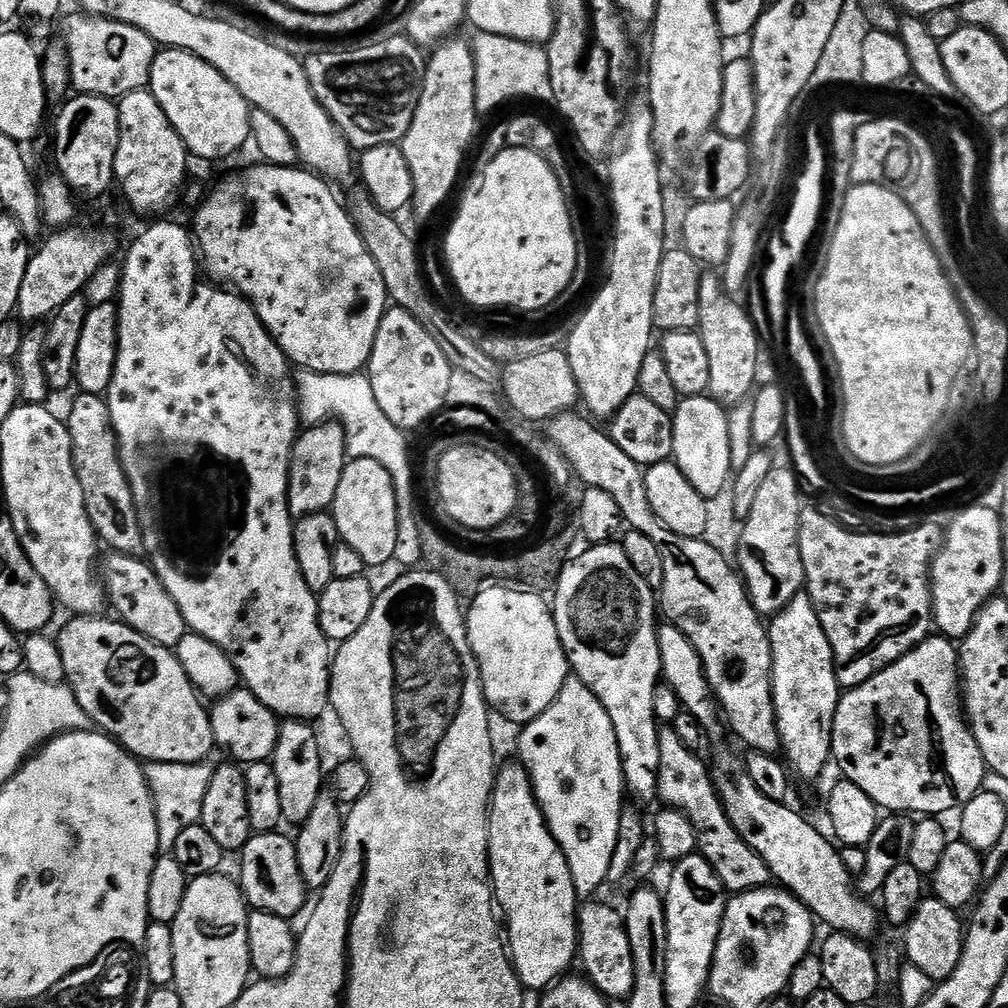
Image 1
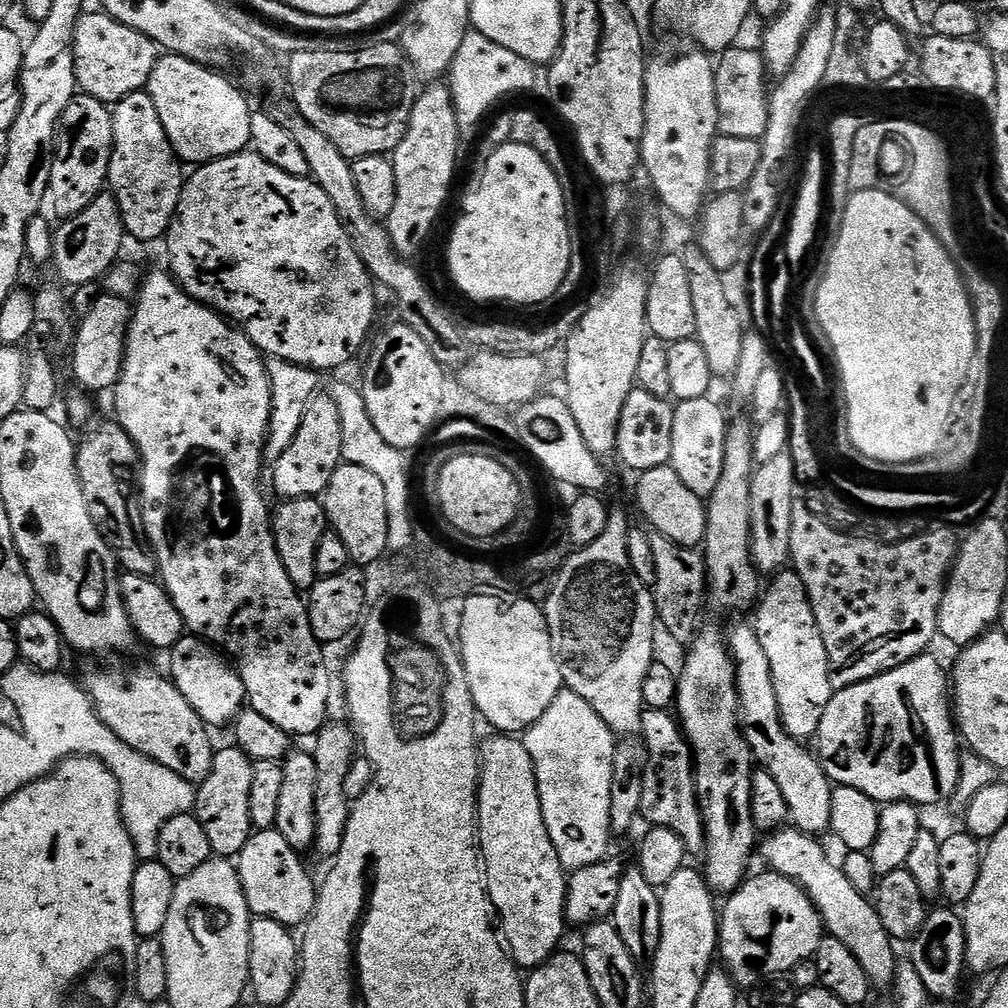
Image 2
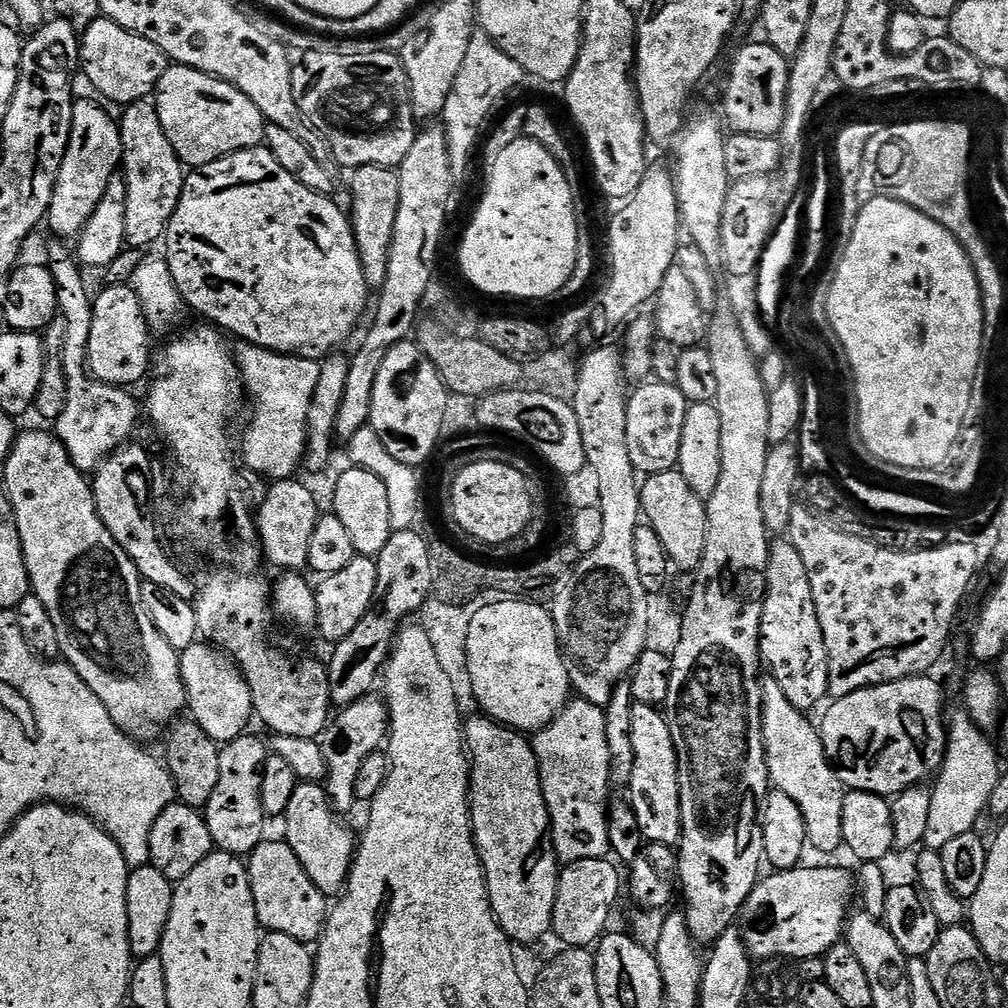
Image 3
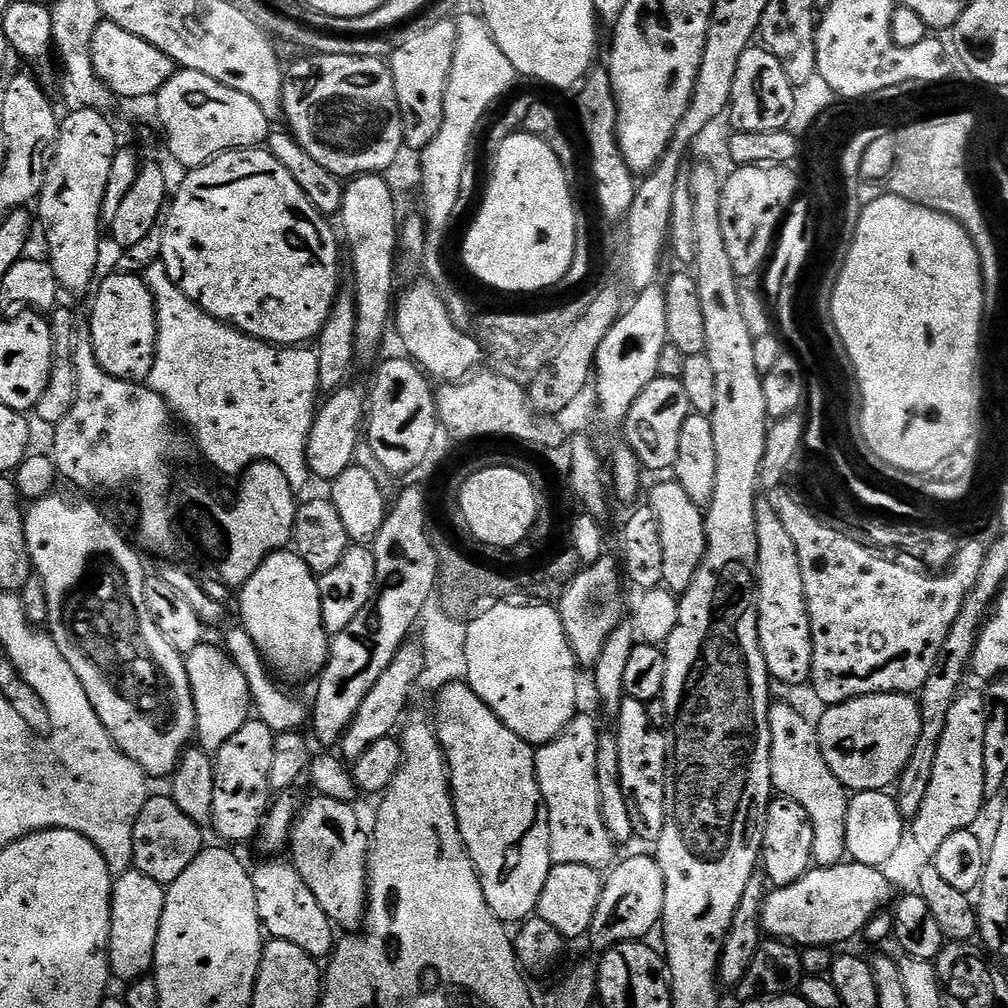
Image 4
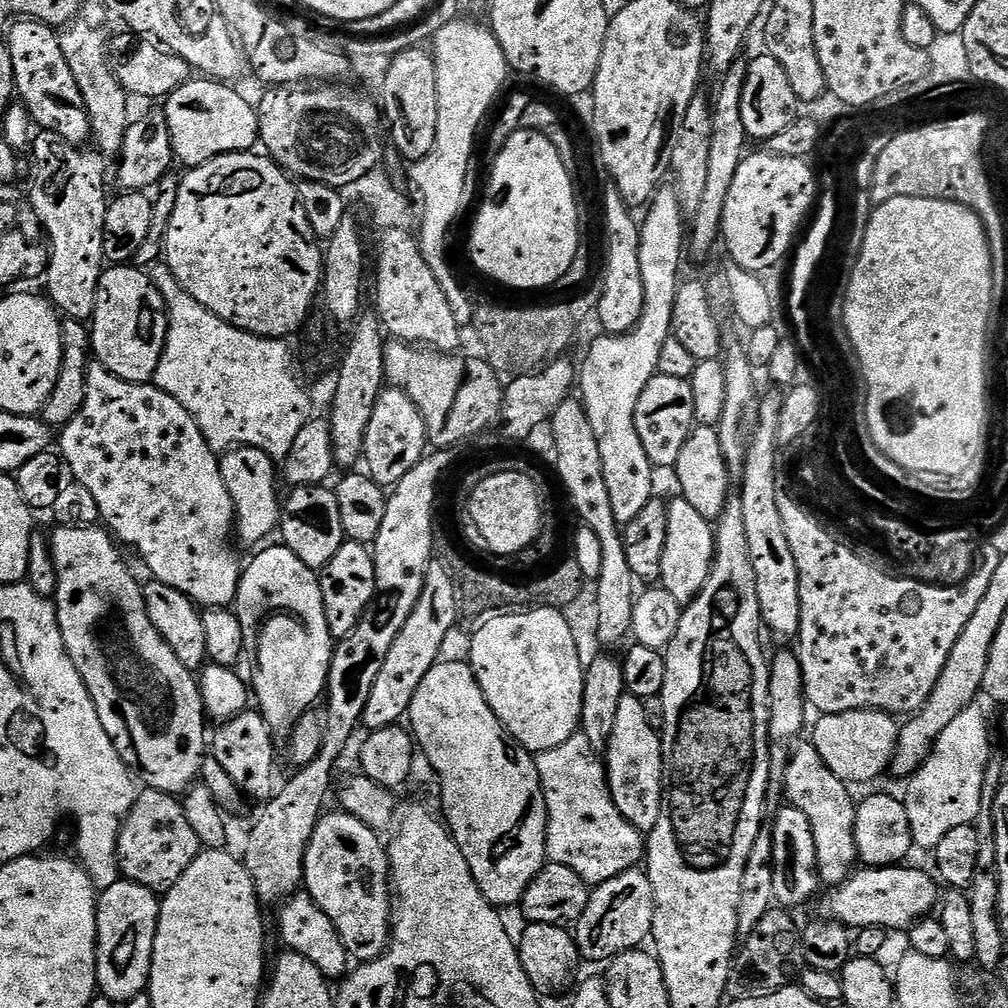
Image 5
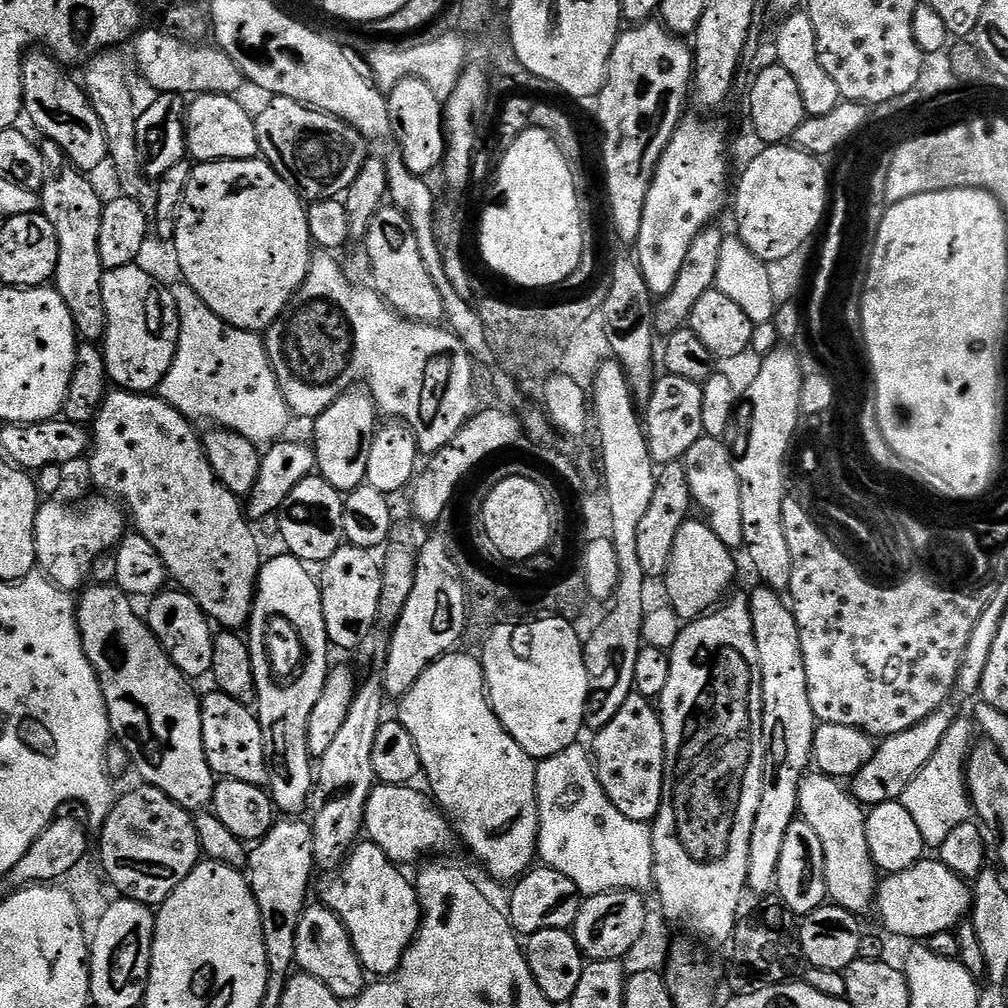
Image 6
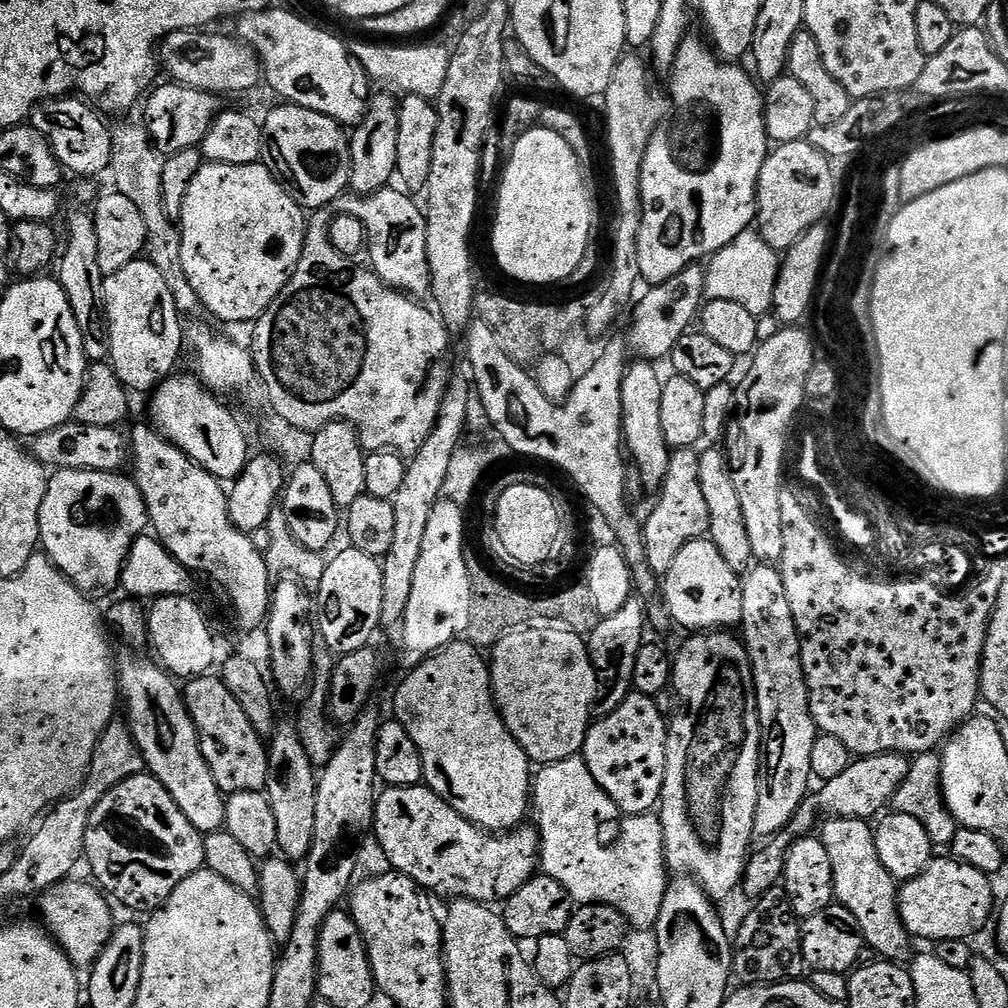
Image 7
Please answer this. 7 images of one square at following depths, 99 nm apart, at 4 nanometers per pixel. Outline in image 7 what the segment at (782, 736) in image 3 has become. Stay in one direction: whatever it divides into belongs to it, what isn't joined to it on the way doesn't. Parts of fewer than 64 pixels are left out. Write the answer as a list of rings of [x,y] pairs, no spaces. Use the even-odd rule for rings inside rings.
[[[833,815],[819,825],[818,835],[826,846],[826,854],[830,854],[832,890],[838,904],[854,914],[865,945],[873,947],[885,961],[899,961],[899,956],[908,952],[910,937],[900,917],[898,882],[882,866],[882,858],[878,858],[873,825],[853,816]]]

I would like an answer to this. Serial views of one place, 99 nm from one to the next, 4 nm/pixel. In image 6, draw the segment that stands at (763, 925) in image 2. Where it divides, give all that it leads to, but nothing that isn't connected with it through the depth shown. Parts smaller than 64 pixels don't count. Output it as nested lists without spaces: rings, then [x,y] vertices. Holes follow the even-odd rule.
[[[925,858],[919,860],[910,870],[893,872],[885,875],[879,881],[876,889],[876,903],[874,905],[875,915],[880,915],[880,920],[884,923],[885,933],[894,935],[905,935],[915,942],[924,942],[929,937],[940,935],[943,932],[952,932],[959,929],[962,921],[971,913],[973,901],[973,889],[969,881],[964,877],[954,874],[938,858]]]

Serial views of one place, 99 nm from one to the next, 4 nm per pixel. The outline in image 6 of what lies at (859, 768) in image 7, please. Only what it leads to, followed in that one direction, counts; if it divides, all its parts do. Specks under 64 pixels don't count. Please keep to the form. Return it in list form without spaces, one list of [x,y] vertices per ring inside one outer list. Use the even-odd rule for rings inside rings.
[[[944,704],[934,714],[930,714],[930,718],[918,722],[918,726],[910,726],[910,730],[902,734],[883,737],[879,741],[874,758],[862,770],[858,770],[856,776],[851,777],[852,795],[865,806],[884,804],[888,800],[899,801],[906,786],[910,786],[910,782],[918,778],[918,770],[922,770],[922,766],[930,762],[934,750],[938,750],[938,742],[942,742],[946,730],[950,730],[950,726],[958,719],[954,704]]]

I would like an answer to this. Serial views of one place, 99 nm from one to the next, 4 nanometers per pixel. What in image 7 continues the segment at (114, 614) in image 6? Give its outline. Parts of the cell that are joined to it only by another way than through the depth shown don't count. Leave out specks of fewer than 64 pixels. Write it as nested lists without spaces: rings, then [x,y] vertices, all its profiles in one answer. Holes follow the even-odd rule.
[[[132,654],[136,656],[124,656],[119,657],[118,660],[118,692],[122,697],[122,708],[124,708],[128,713],[126,713],[126,719],[128,721],[128,725],[130,726],[130,730],[134,734],[134,738],[138,742],[138,750],[142,750],[142,758],[144,759],[144,767],[147,769],[151,775],[155,776],[158,782],[162,782],[162,786],[166,786],[166,790],[169,794],[174,798],[174,802],[178,802],[178,810],[182,810],[182,814],[186,814],[186,818],[190,818],[190,822],[193,824],[197,830],[201,832],[201,834],[207,834],[210,832],[218,832],[221,831],[225,827],[224,820],[224,805],[225,805],[225,793],[221,792],[220,787],[218,786],[218,782],[214,782],[214,774],[210,774],[210,766],[206,766],[206,758],[202,754],[202,750],[200,749],[200,735],[196,732],[196,727],[194,726],[194,722],[190,718],[190,714],[188,713],[188,708],[184,705],[184,693],[182,691],[181,685],[177,683],[173,677],[169,676],[167,672],[164,671],[163,668],[160,667],[159,663],[155,659],[149,658],[147,660],[146,657],[140,656],[144,654]]]

